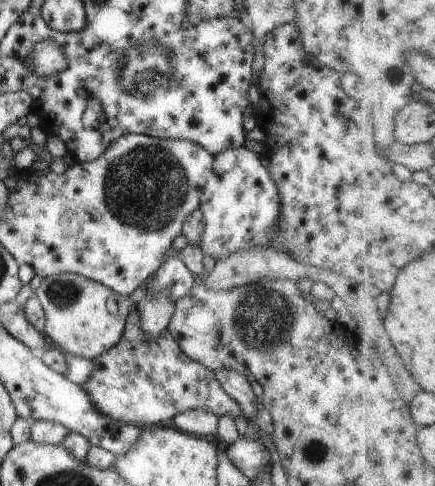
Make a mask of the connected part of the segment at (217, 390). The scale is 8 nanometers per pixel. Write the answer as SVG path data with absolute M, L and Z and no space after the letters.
M141 304L132 305L120 340L112 348L91 360L94 364L92 374L84 384L80 385L89 394L97 411L111 419L139 425L142 428L161 424L188 409L208 409L218 418L223 414L229 414L234 419L242 413L237 402L218 382L215 372L184 355L180 345L168 329L163 330L161 335L154 338L144 332L141 327L141 306Z

